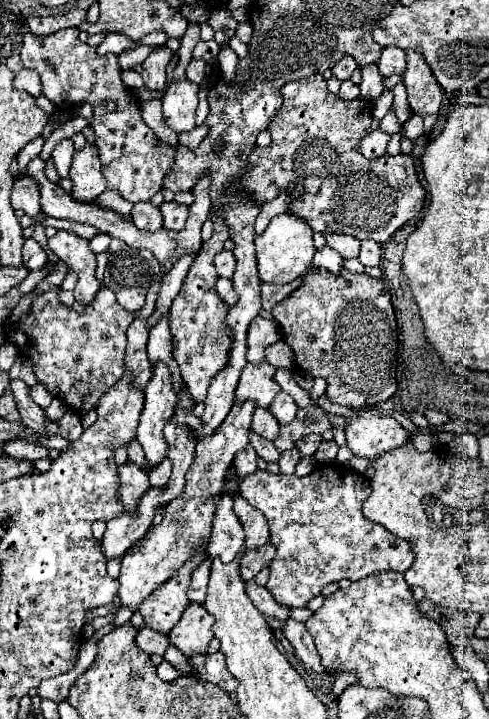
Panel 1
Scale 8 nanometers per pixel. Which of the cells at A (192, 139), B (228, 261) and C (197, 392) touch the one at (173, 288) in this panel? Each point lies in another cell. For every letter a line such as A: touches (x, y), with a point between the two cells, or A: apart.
A: apart
B: apart
C: touches (181, 284)

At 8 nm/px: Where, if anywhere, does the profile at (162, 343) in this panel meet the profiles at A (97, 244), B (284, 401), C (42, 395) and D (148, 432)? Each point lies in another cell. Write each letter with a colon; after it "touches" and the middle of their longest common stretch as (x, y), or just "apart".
A: apart
B: apart
C: apart
D: touches (170, 375)

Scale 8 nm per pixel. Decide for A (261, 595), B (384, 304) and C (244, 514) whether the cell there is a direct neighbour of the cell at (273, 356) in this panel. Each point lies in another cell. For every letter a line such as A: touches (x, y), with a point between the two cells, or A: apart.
A: apart
B: touches (292, 350)
C: apart

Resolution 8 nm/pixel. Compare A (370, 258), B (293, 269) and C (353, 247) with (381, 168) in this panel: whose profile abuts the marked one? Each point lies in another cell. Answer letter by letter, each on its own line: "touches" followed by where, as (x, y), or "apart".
A: touches (371, 240)
B: touches (301, 219)
C: touches (344, 233)

